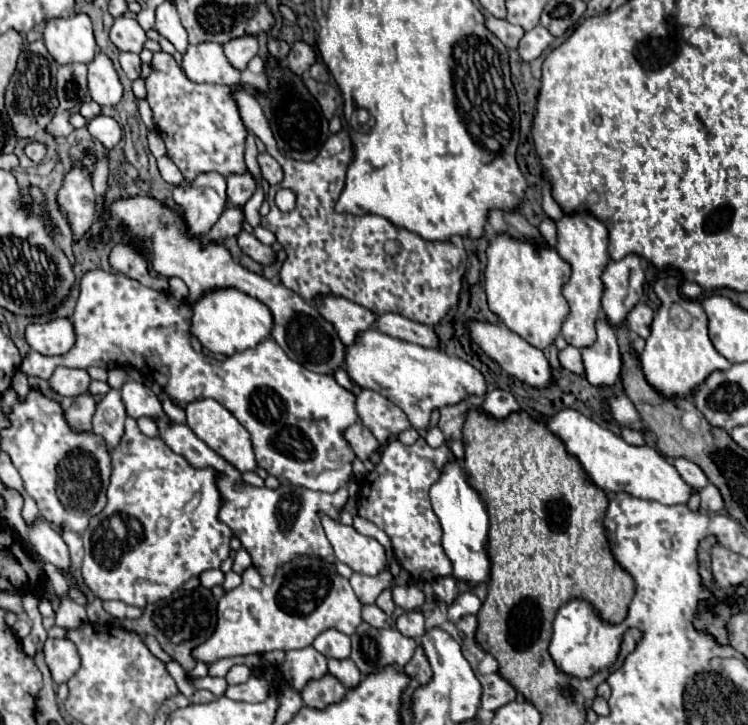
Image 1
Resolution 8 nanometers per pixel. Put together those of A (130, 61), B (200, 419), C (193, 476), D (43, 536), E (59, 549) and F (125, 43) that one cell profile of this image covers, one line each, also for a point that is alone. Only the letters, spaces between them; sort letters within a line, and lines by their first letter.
A
B
C
D E
F

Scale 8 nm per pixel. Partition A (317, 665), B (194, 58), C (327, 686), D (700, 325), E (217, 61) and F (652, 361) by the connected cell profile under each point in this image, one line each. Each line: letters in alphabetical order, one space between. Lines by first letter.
A
B E
C
D F

